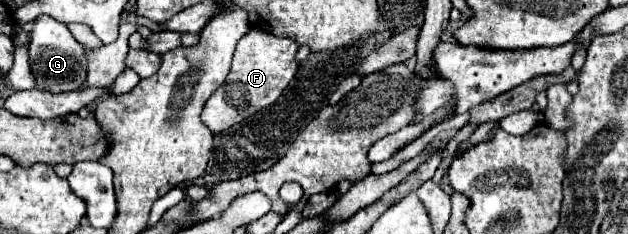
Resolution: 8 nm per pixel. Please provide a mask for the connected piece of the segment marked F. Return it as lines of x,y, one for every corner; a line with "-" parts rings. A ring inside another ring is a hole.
251,29
237,43
231,73
227,75
227,81
205,103
201,121
213,133
219,133
243,121
245,117
257,113
259,109
275,103
281,91
289,85
289,81
297,73
297,67
299,67
295,61
297,49
299,45
293,39
279,39
273,33
265,33
263,29

